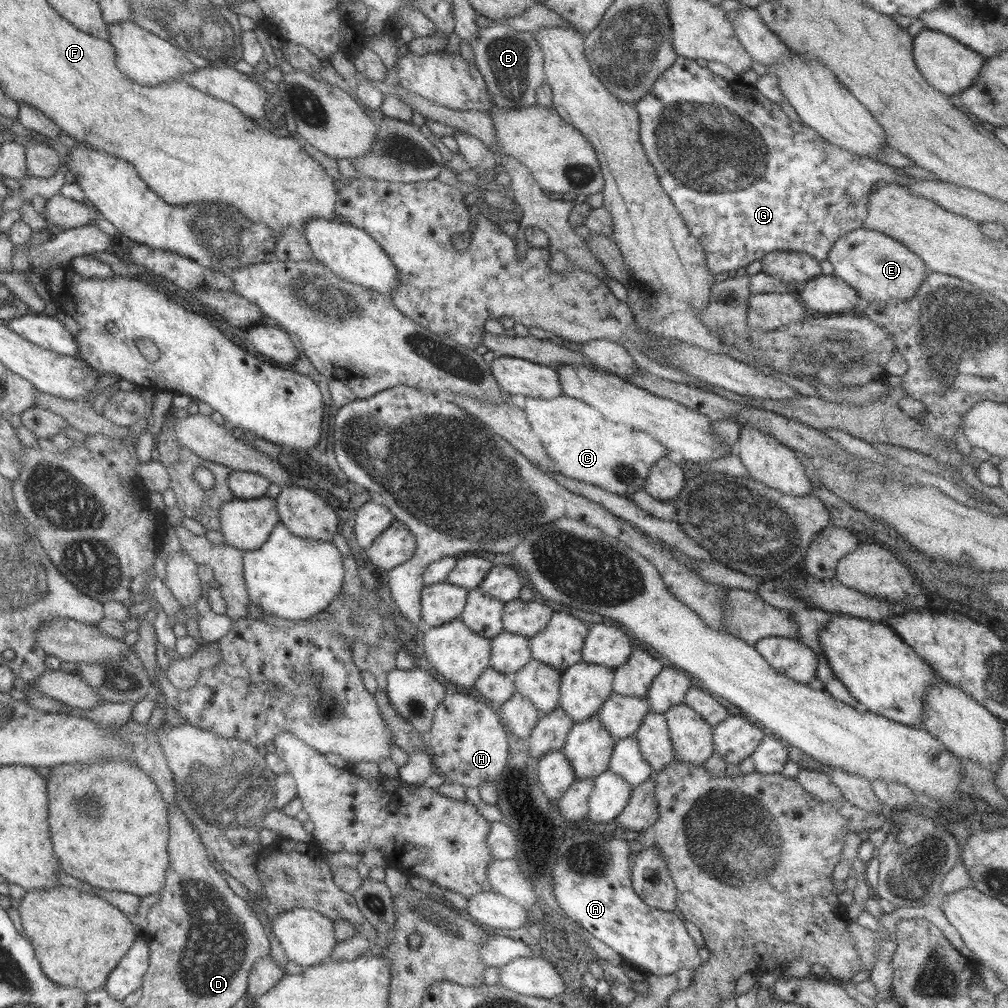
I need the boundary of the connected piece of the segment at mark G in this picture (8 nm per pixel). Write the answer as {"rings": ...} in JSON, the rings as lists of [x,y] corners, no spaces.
{"rings":[[[679,56],[674,64],[654,81],[650,92],[633,105],[640,115],[640,142],[644,147],[644,152],[650,163],[654,165],[664,192],[669,195],[672,203],[682,215],[690,233],[702,244],[710,272],[719,278],[724,277],[730,270],[738,270],[738,268],[748,266],[754,260],[762,261],[765,254],[774,251],[804,252],[816,260],[826,260],[830,249],[838,238],[864,226],[864,219],[868,217],[867,201],[873,184],[878,180],[884,180],[886,183],[898,183],[899,185],[914,182],[912,176],[906,176],[902,171],[896,170],[896,167],[880,163],[876,159],[862,158],[854,152],[848,152],[848,150],[842,150],[840,146],[828,142],[826,138],[818,134],[818,131],[810,128],[807,124],[798,120],[791,120],[781,111],[780,103],[768,100],[754,86],[741,81],[722,78],[712,73],[708,67],[698,66],[696,61],[682,56]]]}

